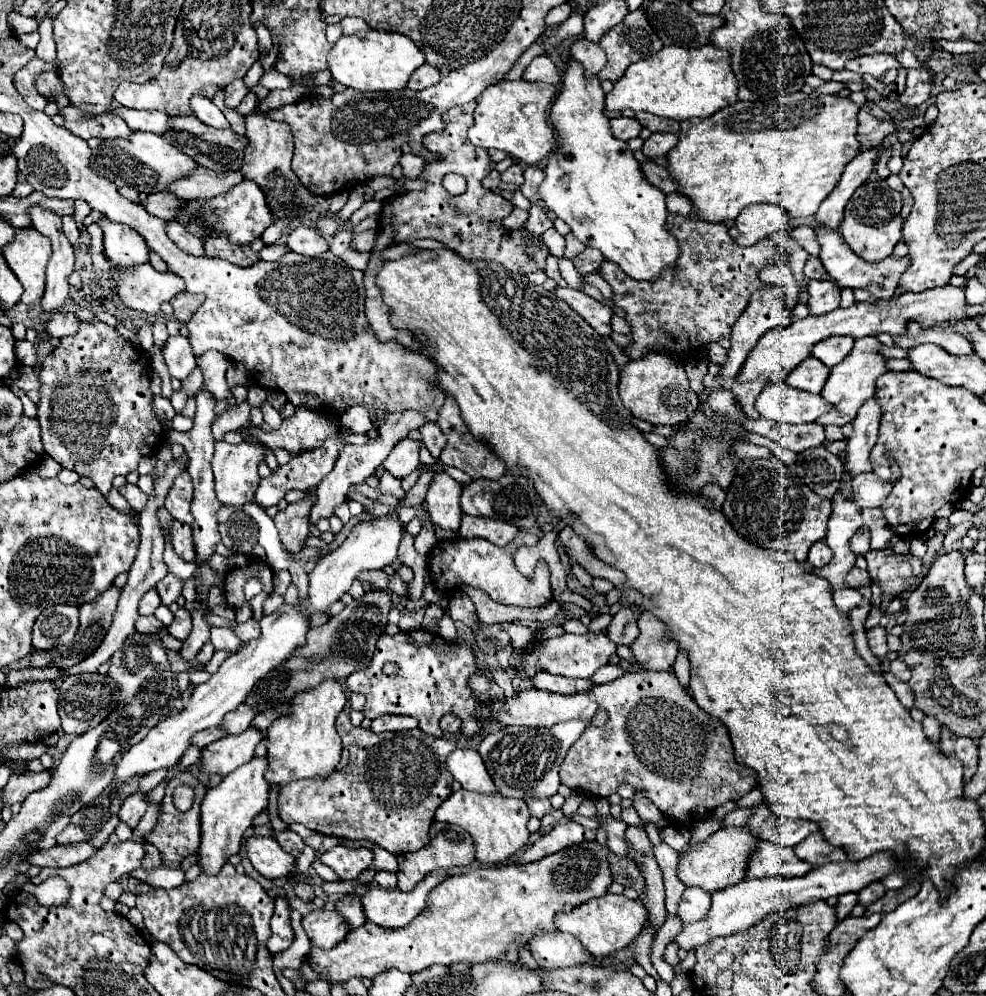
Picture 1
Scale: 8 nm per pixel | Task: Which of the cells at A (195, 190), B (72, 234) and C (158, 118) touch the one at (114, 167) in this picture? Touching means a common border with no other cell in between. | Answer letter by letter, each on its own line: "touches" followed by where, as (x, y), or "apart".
A: touches (182, 177)
B: apart
C: touches (150, 131)

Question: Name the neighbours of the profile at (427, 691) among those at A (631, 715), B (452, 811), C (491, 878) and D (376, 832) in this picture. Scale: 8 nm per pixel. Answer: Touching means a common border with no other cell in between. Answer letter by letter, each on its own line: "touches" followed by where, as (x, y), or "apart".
A: touches (479, 712)
B: apart
C: apart
D: touches (428, 733)

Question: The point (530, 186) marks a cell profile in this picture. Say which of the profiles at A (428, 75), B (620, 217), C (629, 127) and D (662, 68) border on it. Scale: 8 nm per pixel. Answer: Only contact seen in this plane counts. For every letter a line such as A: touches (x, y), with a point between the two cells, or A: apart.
A: apart
B: touches (543, 199)
C: apart
D: apart

